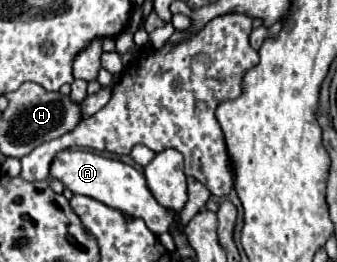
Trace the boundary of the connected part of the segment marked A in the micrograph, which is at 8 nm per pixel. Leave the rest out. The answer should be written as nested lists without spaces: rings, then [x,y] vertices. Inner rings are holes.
[[[63,149],[53,157],[49,175],[53,179],[59,179],[75,195],[87,195],[113,209],[121,209],[123,213],[127,213],[131,217],[141,217],[155,235],[165,233],[171,225],[173,215],[165,207],[161,207],[155,201],[155,197],[151,197],[151,191],[147,189],[143,175],[131,165],[125,165],[125,163],[109,159],[109,157],[101,157],[99,153],[93,153],[93,151]]]

